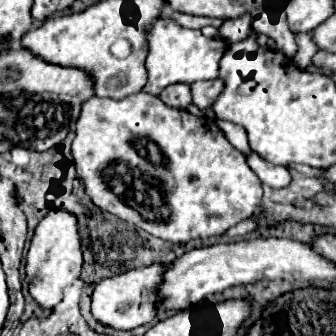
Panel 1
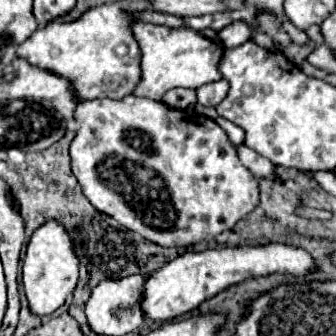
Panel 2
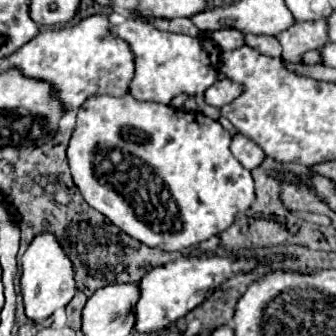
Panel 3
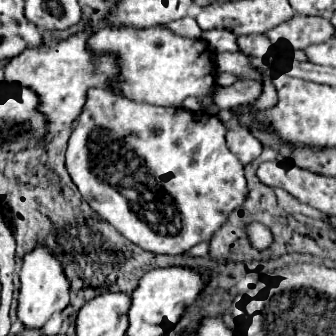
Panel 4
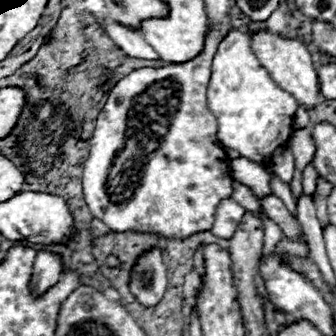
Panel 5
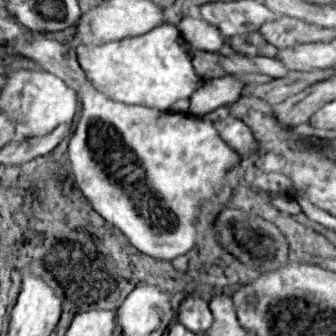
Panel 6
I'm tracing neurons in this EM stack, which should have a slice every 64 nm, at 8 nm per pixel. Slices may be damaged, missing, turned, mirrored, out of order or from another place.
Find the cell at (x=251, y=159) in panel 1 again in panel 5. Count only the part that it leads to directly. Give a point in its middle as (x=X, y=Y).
(x=228, y=214)

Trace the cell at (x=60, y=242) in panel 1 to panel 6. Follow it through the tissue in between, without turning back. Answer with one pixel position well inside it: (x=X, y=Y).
(x=37, y=312)

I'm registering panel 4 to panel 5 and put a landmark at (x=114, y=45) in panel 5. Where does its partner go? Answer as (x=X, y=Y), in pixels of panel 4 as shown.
(x=34, y=159)

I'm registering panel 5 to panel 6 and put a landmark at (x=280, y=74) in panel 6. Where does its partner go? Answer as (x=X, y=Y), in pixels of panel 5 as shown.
(x=303, y=224)

